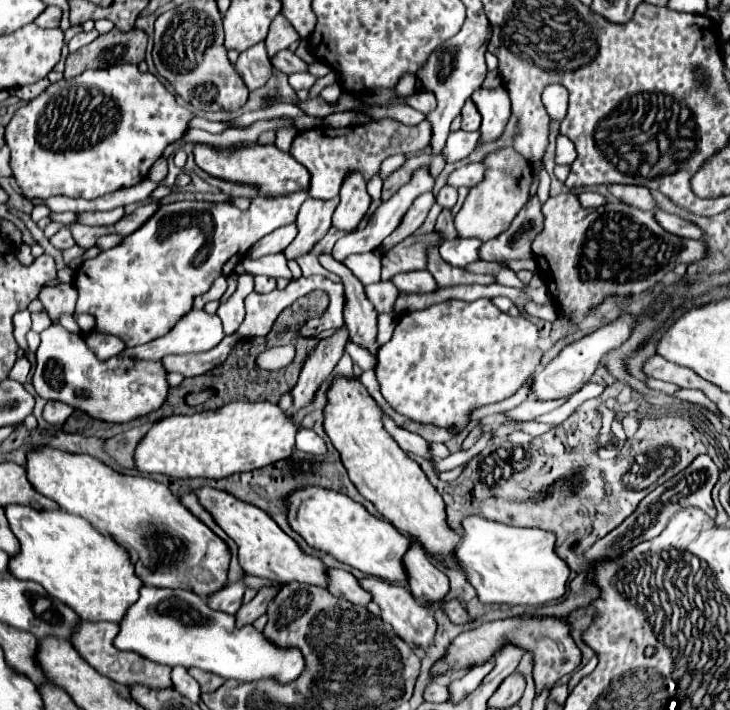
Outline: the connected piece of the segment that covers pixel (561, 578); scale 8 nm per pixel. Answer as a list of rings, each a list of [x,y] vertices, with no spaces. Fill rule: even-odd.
[[[481,515],[465,517],[463,529],[465,533],[455,547],[455,557],[481,603],[539,607],[565,595],[569,567],[557,557],[551,531],[495,523]]]

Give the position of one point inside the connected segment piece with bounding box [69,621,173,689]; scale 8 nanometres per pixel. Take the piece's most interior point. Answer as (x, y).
(94, 641)

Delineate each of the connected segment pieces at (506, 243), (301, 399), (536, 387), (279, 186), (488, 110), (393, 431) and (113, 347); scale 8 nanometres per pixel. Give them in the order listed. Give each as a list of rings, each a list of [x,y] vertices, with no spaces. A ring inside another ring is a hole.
[[[531,197],[529,203],[521,209],[521,215],[517,215],[511,223],[511,227],[501,233],[497,239],[491,239],[487,243],[483,243],[481,251],[479,251],[479,259],[481,261],[511,261],[511,259],[529,259],[533,257],[531,253],[531,241],[535,239],[535,235],[543,229],[543,213],[541,213],[541,203],[537,197]]]
[[[343,325],[335,335],[321,339],[317,343],[317,347],[309,353],[309,357],[301,369],[299,381],[291,391],[291,395],[295,399],[295,405],[293,405],[295,409],[305,407],[309,403],[309,399],[313,399],[321,381],[329,379],[333,367],[337,365],[337,361],[341,359],[343,351],[345,351],[347,341],[349,341],[349,331]]]
[[[621,315],[617,321],[613,321],[611,325],[605,325],[601,329],[597,329],[595,333],[579,339],[573,345],[567,345],[549,365],[543,367],[543,371],[539,371],[533,381],[531,381],[531,397],[539,399],[539,401],[549,401],[549,399],[561,399],[561,397],[569,397],[575,391],[579,391],[593,375],[593,371],[599,365],[599,359],[609,353],[611,349],[617,349],[629,335],[631,329],[635,325],[635,317],[633,315]]]
[[[195,143],[193,147],[195,163],[213,177],[221,177],[227,181],[237,183],[251,183],[259,187],[259,195],[285,195],[293,191],[307,191],[309,187],[309,171],[301,167],[289,153],[279,151],[275,145],[243,145],[243,147],[229,147],[229,149],[215,149],[205,143]]]
[[[497,87],[497,89],[477,89],[477,93],[473,93],[471,97],[483,117],[481,121],[481,137],[479,137],[479,143],[491,143],[491,141],[497,141],[501,139],[503,131],[505,131],[505,125],[511,117],[511,101],[509,101],[509,95],[503,87]]]
[[[383,417],[383,423],[385,423],[387,433],[399,443],[399,447],[401,447],[405,453],[419,455],[419,457],[423,457],[423,459],[427,459],[427,461],[433,459],[433,455],[431,455],[431,451],[429,451],[429,443],[427,443],[423,437],[419,437],[419,435],[415,435],[415,433],[411,433],[411,431],[399,429],[399,427],[393,423],[393,419],[389,419],[389,417]]]
[[[91,331],[89,335],[85,335],[85,341],[99,359],[109,359],[113,355],[119,355],[127,347],[121,339],[117,339],[113,335],[99,333],[99,331]]]

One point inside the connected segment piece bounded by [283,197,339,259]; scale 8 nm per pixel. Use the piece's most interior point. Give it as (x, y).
(314, 220)

